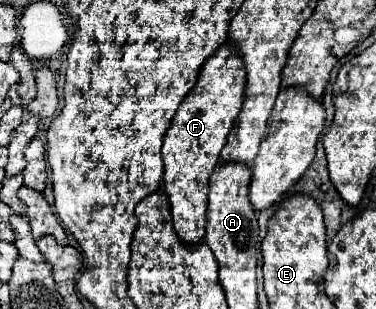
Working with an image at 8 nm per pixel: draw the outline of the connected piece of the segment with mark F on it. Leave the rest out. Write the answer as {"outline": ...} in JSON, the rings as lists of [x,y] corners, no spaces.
{"outline":[[[222,44],[218,52],[208,58],[198,74],[196,86],[182,100],[172,126],[164,136],[162,160],[164,160],[164,192],[170,202],[174,230],[182,244],[202,244],[206,240],[206,202],[208,182],[214,166],[220,160],[220,150],[232,130],[232,124],[242,108],[246,84],[246,70],[238,54],[230,44]]]}

